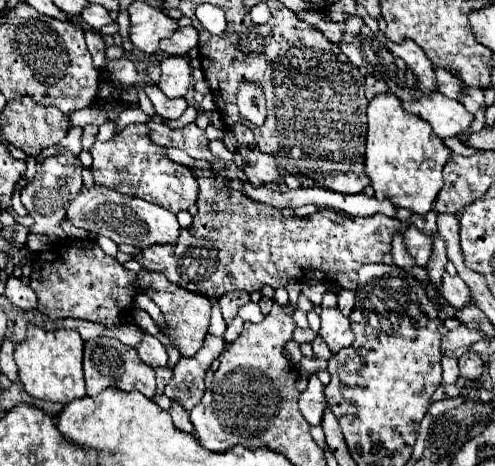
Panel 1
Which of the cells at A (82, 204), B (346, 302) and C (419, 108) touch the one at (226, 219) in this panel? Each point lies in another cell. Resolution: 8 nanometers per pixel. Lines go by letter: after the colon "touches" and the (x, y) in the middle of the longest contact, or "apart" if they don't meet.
A: touches (164, 243)
B: touches (346, 289)
C: apart

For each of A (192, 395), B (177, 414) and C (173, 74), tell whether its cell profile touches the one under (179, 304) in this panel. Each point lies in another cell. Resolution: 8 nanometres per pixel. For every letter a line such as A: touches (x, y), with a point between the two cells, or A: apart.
A: touches (198, 351)
B: apart
C: apart

